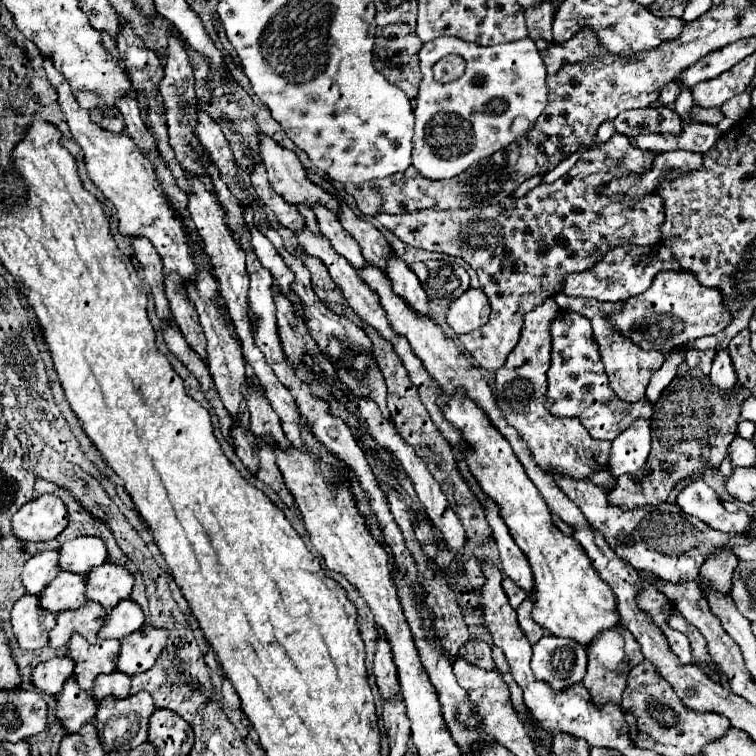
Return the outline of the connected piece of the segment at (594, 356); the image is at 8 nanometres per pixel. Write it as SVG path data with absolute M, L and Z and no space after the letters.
M551 323L551 358L553 358L553 348L555 348L555 364L550 364L547 376L548 390L545 400L545 408L553 416L569 416L569 418L579 418L581 424L587 428L587 432L593 438L599 440L613 440L617 434L627 430L637 418L649 420L653 414L651 402L645 398L641 402L625 402L615 392L611 392L605 366L599 356L599 346L595 340L555 340L553 344L553 324Z

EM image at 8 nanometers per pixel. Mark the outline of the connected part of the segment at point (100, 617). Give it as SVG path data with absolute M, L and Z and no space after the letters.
M91 602L83 604L75 612L61 612L57 616L55 628L49 632L49 646L51 648L61 648L63 644L69 642L73 632L83 634L83 638L89 644L95 644L97 642L97 632L101 628L103 620L105 620L103 608L99 608L97 604L91 604Z

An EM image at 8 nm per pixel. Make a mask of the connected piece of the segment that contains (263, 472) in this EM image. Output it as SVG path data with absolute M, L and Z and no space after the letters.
M257 440L257 446L259 446L259 460L261 460L261 468L257 472L257 478L263 480L275 494L279 494L279 498L285 502L285 506L289 510L297 510L295 500L293 500L289 488L285 486L283 476L275 464L275 452L271 448L263 448L263 440Z

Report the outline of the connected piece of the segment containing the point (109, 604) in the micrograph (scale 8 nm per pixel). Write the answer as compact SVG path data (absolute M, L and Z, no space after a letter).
M101 564L87 574L85 598L101 604L105 610L115 608L121 600L127 600L133 588L133 574L117 564Z

